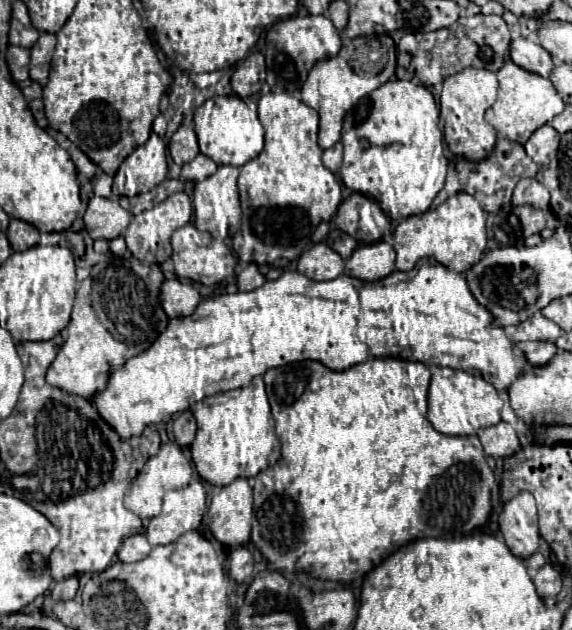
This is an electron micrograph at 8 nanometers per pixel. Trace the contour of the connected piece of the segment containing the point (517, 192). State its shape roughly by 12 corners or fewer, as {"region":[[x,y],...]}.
{"region":[[521,178],[513,188],[515,206],[545,210],[549,188],[535,178]]}

